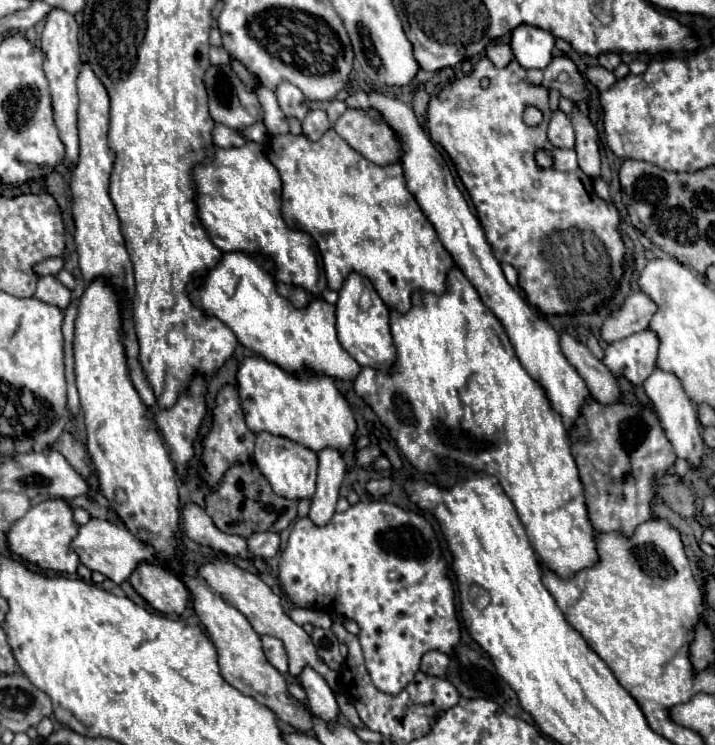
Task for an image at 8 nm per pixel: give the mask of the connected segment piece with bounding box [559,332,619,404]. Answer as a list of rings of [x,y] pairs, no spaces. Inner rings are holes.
[[[567,332],[559,336],[559,344],[561,344],[565,358],[585,380],[595,400],[599,400],[601,404],[611,404],[619,400],[619,386],[617,386],[615,376],[605,368],[601,360],[597,360],[591,354],[591,350],[585,344],[581,344],[577,338],[573,338]]]

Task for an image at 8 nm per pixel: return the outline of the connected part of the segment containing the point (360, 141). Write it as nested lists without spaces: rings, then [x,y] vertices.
[[[347,108],[333,124],[333,130],[351,148],[357,148],[357,152],[379,166],[401,160],[401,148],[393,130],[385,122],[379,122],[373,110]]]

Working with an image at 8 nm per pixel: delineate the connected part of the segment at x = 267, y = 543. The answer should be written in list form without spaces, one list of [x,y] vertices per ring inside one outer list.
[[[261,532],[261,534],[253,534],[247,538],[249,542],[249,550],[259,556],[259,558],[273,558],[279,550],[279,534],[277,532]]]

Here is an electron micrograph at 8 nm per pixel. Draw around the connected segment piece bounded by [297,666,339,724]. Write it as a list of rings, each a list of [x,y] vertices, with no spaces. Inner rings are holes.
[[[305,666],[299,672],[299,682],[303,686],[303,690],[307,692],[307,700],[309,700],[309,708],[315,716],[323,718],[329,724],[335,724],[337,714],[339,714],[339,706],[335,702],[335,696],[329,688],[329,684],[325,682],[325,678],[321,674],[317,674],[313,668]]]

